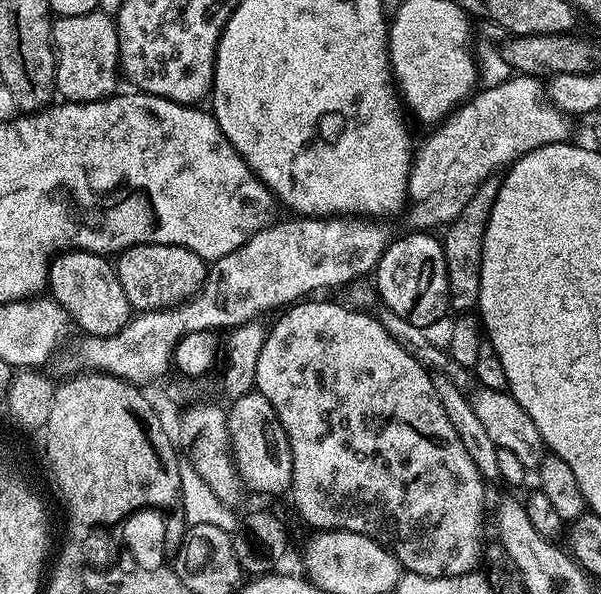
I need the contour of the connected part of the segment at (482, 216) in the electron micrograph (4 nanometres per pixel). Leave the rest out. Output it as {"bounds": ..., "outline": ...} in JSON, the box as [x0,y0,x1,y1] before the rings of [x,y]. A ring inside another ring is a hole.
{"bounds":[444,179,497,315],"outline":[[[490,179],[471,195],[467,207],[444,230],[445,266],[447,267],[447,287],[449,288],[450,310],[465,315],[477,309],[479,287],[481,286],[481,264],[483,263],[483,235],[491,219],[491,207],[497,198],[496,180]]]}

